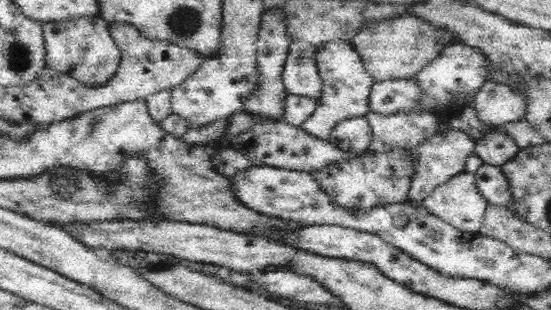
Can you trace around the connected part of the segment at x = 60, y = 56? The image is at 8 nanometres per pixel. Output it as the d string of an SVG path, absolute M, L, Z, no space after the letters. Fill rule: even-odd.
M81 17L73 21L42 23L45 66L65 71L87 87L106 85L116 77L121 64L121 49L111 35L111 26L101 17Z

